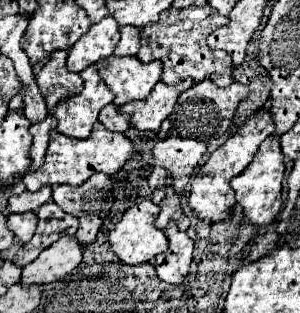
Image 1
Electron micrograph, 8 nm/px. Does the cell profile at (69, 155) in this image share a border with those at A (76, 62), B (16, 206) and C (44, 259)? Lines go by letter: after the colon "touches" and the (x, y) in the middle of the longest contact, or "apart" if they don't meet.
A: apart
B: touches (39, 188)
C: apart

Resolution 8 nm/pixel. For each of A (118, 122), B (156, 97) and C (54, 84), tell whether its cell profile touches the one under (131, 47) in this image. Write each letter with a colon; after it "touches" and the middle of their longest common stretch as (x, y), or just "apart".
A: apart
B: apart
C: apart

